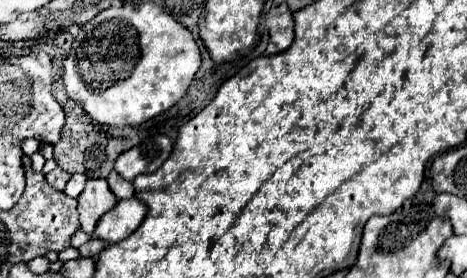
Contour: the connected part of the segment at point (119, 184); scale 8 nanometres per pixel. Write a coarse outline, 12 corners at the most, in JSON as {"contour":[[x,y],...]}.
{"contour":[[111,171],[107,181],[117,199],[135,195],[133,185]]}

